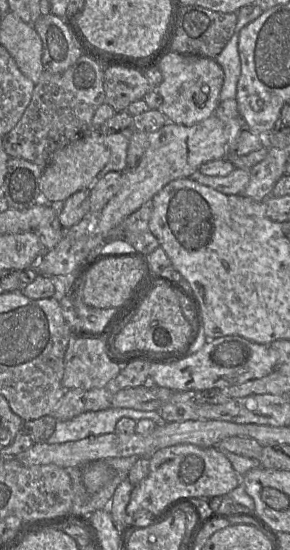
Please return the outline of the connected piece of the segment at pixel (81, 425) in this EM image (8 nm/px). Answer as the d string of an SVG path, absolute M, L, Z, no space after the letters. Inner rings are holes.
M111 407L101 411L88 411L68 421L57 421L55 431L46 443L61 444L79 441L89 436L114 433L117 422L124 417L135 421L150 419L158 426L167 423L158 411L146 412L131 408Z

